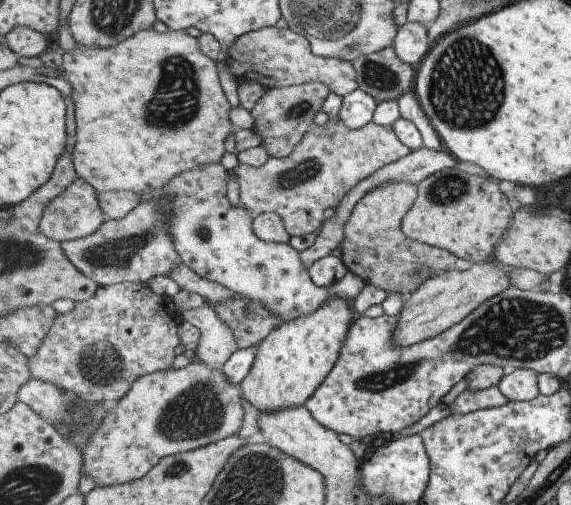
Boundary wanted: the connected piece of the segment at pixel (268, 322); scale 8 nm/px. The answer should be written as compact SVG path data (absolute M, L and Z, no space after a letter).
M234 294L223 303L218 303L214 310L232 329L238 349L258 348L279 324L279 318L271 308L246 295Z

